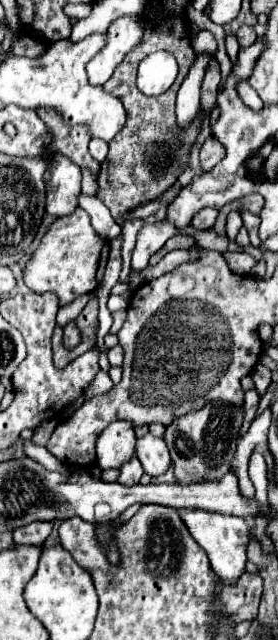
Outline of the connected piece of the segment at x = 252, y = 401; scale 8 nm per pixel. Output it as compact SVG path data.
M255 390L245 392L245 404L243 404L243 408L245 408L245 420L243 420L243 426L241 426L241 434L245 434L249 430L251 420L255 418L257 408L259 408L259 394Z

